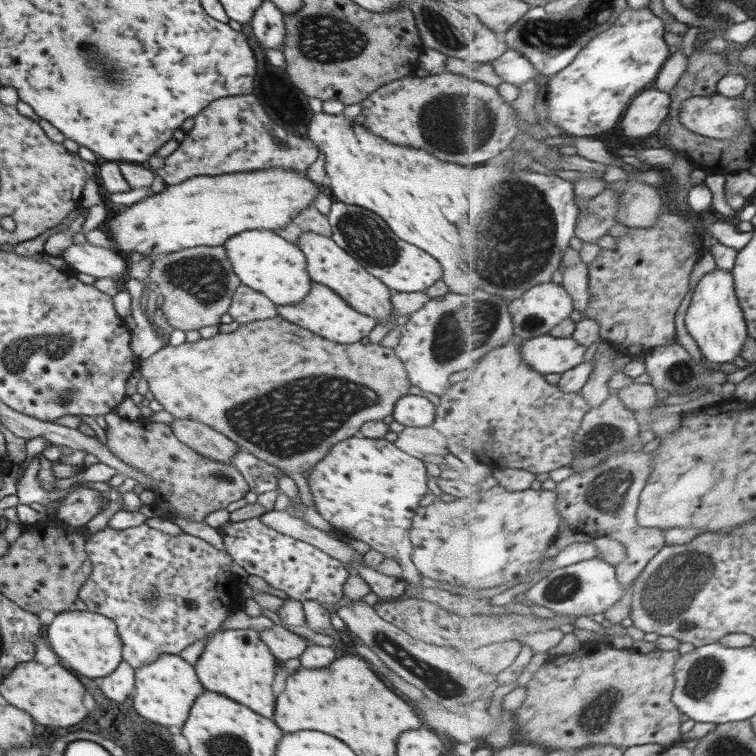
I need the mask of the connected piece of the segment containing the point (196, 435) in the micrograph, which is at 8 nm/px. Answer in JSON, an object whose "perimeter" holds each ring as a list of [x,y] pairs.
{"perimeter":[[[174,419],[169,424],[175,438],[194,450],[201,458],[230,463],[230,458],[239,446],[231,442],[224,434],[209,428],[206,424],[189,419]]]}

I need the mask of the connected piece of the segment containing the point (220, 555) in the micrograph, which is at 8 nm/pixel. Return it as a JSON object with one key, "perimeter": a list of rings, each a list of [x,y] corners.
{"perimeter":[[[145,524],[123,530],[104,527],[89,534],[84,549],[91,568],[79,589],[78,598],[84,602],[88,612],[101,614],[116,624],[122,659],[134,670],[153,662],[160,654],[178,655],[185,646],[218,630],[238,602],[233,588],[237,588],[244,575],[234,560],[225,551],[187,533],[172,536]]]}

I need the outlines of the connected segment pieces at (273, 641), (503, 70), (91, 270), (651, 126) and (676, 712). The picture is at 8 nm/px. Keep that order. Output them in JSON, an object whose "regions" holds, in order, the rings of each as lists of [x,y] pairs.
{"regions":[[[[265,611],[263,615],[271,619],[274,625],[258,633],[260,639],[268,646],[270,653],[276,658],[277,663],[282,664],[289,658],[298,657],[311,644],[311,641],[294,634],[275,613]]],[[[511,48],[503,56],[494,60],[492,65],[504,82],[509,82],[518,88],[529,82],[539,72],[536,66],[521,54],[521,51]]],[[[72,242],[59,256],[65,260],[65,264],[71,266],[80,274],[95,278],[124,279],[125,262],[119,254],[112,249],[93,246],[88,242],[75,244]]],[[[654,87],[645,89],[625,112],[621,122],[623,133],[631,140],[655,135],[670,114],[671,106],[669,93]]],[[[596,642],[593,645],[593,658],[590,657],[591,652],[589,650],[578,650],[575,654],[569,654],[569,656],[559,656],[549,658],[545,661],[544,665],[537,670],[535,677],[527,685],[528,698],[524,702],[522,708],[516,711],[516,726],[515,731],[523,734],[526,743],[537,744],[543,748],[554,750],[562,750],[567,748],[568,750],[574,750],[576,747],[582,747],[586,744],[595,746],[597,743],[611,744],[617,747],[629,748],[632,746],[639,746],[644,744],[659,743],[669,748],[673,744],[681,742],[681,727],[683,722],[683,713],[677,708],[676,703],[673,702],[672,696],[676,690],[676,664],[680,660],[682,653],[680,650],[672,649],[670,651],[663,651],[656,649],[650,653],[641,653],[635,651],[632,648],[629,649],[617,649],[607,644],[601,644]]]]}

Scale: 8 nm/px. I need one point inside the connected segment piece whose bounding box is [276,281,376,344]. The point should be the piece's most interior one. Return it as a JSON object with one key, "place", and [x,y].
{"place":[321,312]}

